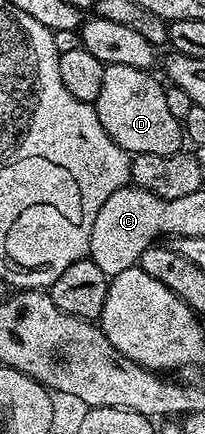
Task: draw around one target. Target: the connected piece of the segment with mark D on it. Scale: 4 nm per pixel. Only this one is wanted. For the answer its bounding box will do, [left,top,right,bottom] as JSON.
[94,64,186,156]

